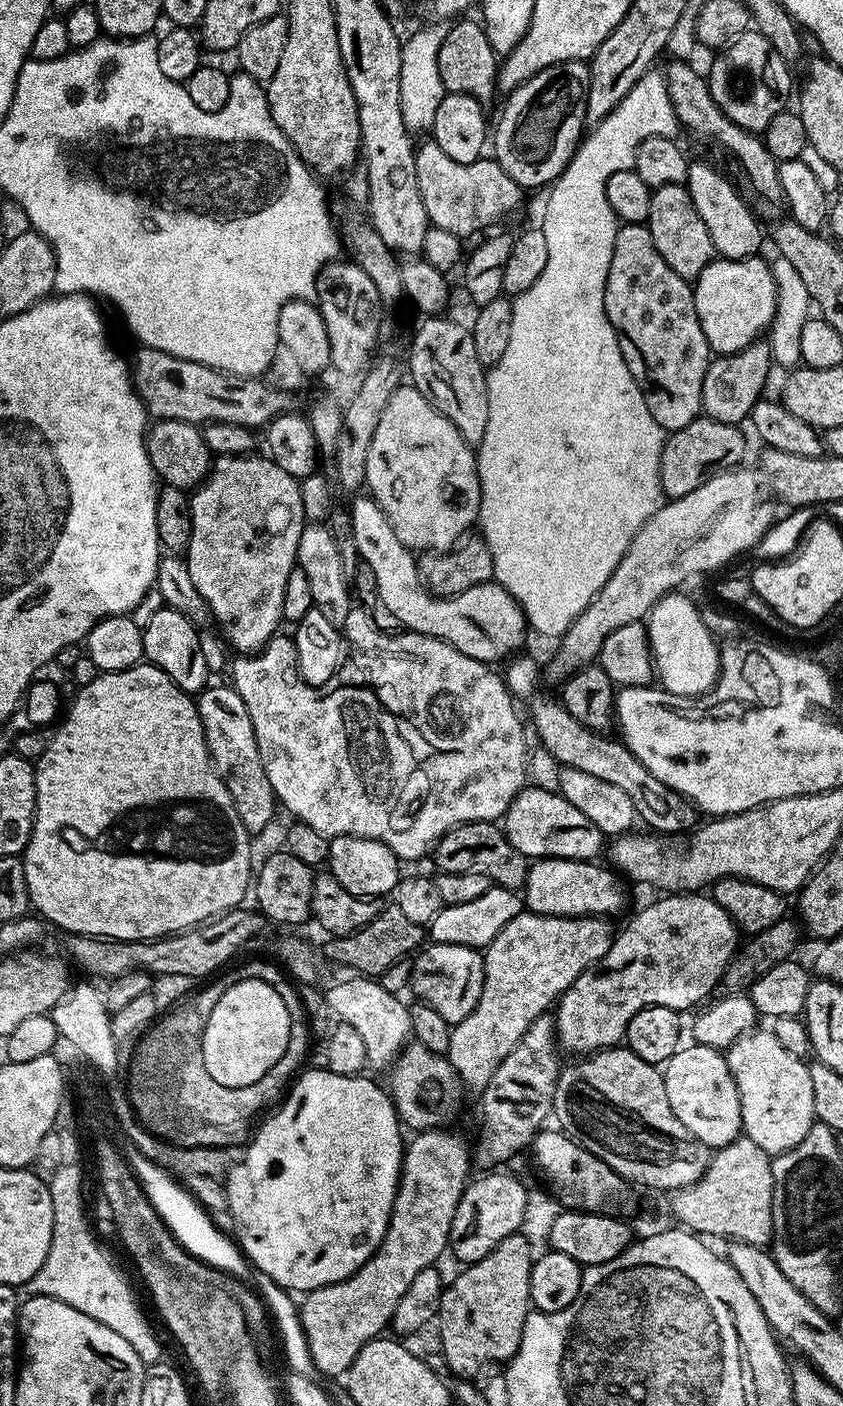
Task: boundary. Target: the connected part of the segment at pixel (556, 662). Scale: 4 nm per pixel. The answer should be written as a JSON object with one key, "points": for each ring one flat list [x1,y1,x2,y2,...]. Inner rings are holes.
{"points":[[737,466,729,471,720,472,717,476,711,476,709,480,702,482,702,486,690,490,690,494,661,503,660,509,641,526,636,537,630,542,622,562,618,562,606,586,598,590,598,594,589,602,586,610,582,610,582,614,578,614,578,618,574,618,572,625,564,631,564,635,559,637,560,649,553,654,548,668,546,664,547,679,549,676,552,680,563,682,579,668,585,668,587,664,593,663,600,655,602,642,610,638,610,634,614,634,618,626,641,623,662,597,679,589,676,587,687,576,696,576,699,572,712,572,715,568,722,567,727,560,734,559,739,552,744,552,747,548,748,551,755,549,756,543,772,527,774,515,772,516,771,510,764,505,764,500,760,497,761,477,756,477,750,469,744,467]]}

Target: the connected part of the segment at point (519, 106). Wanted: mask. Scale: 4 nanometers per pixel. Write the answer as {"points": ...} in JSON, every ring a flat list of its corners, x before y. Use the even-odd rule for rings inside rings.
{"points":[[583,60,552,64,507,93,500,121,494,124,494,159,525,190,543,189,564,172,586,132,586,94,590,68]]}

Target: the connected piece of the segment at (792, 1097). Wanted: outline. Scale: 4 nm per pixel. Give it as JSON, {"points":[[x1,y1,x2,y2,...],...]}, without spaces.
{"points":[[753,1030,735,1040,726,1050,730,1074,736,1083,745,1137,770,1154,779,1154,798,1146,817,1123,814,1089,810,1086,808,1064,790,1054,770,1030]]}

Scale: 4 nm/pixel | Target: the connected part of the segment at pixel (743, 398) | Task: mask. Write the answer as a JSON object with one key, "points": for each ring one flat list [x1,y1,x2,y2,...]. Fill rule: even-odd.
{"points":[[764,338,729,356,717,355,709,359,706,378,702,378,700,407,703,415,714,422,743,425,743,420,745,423,751,417,754,406,765,395,764,387,768,384,768,375,772,370,771,346]]}

